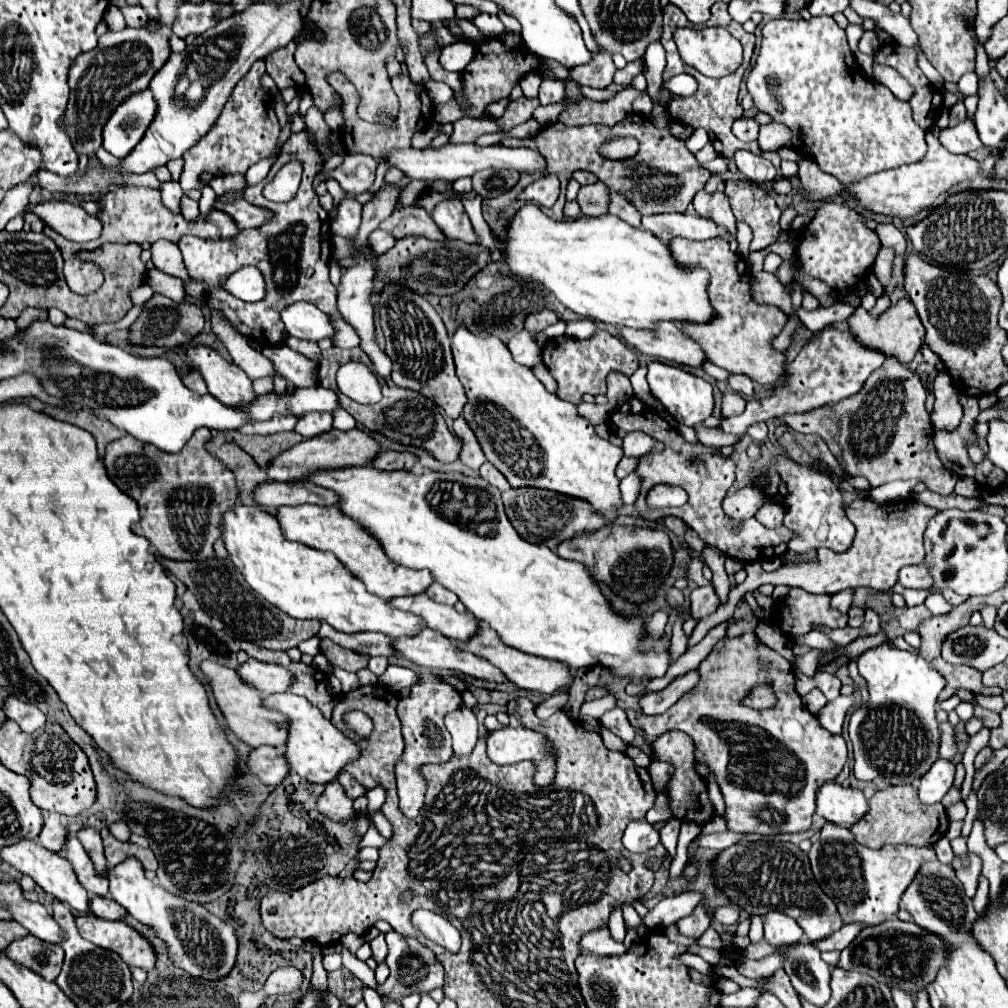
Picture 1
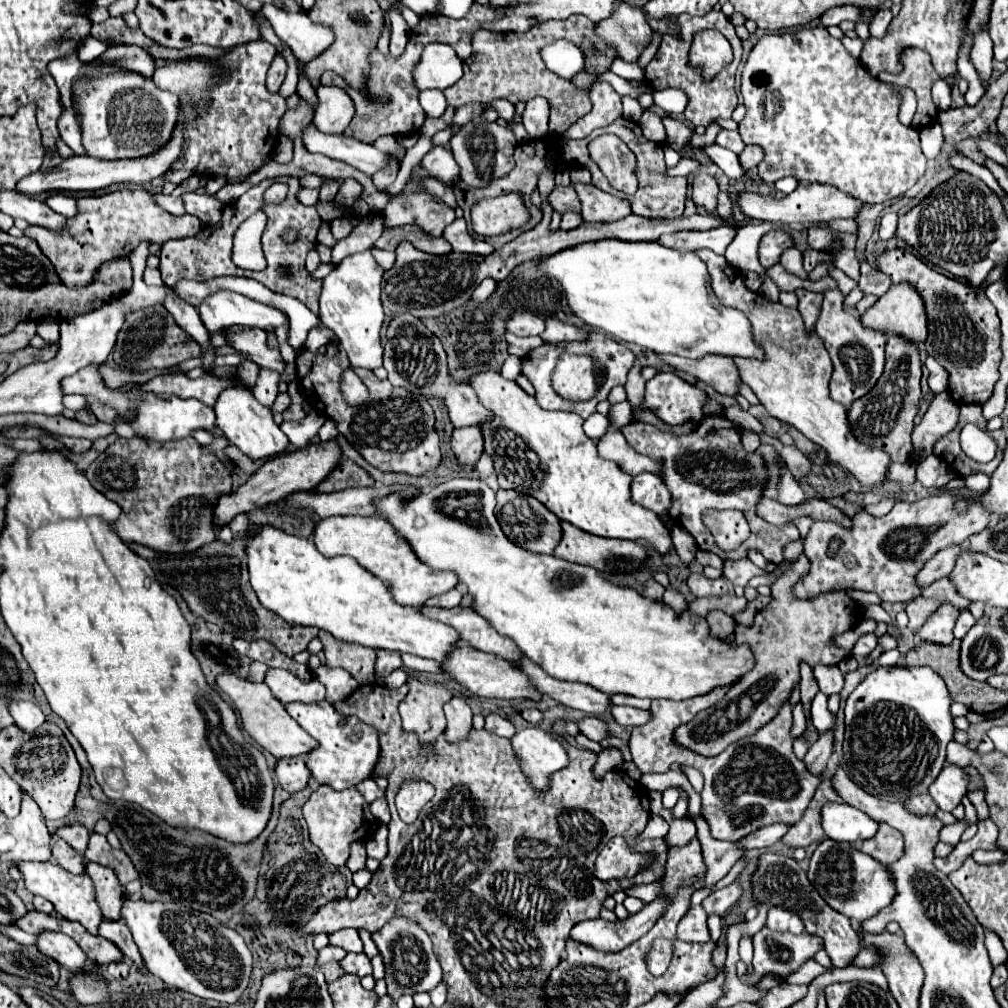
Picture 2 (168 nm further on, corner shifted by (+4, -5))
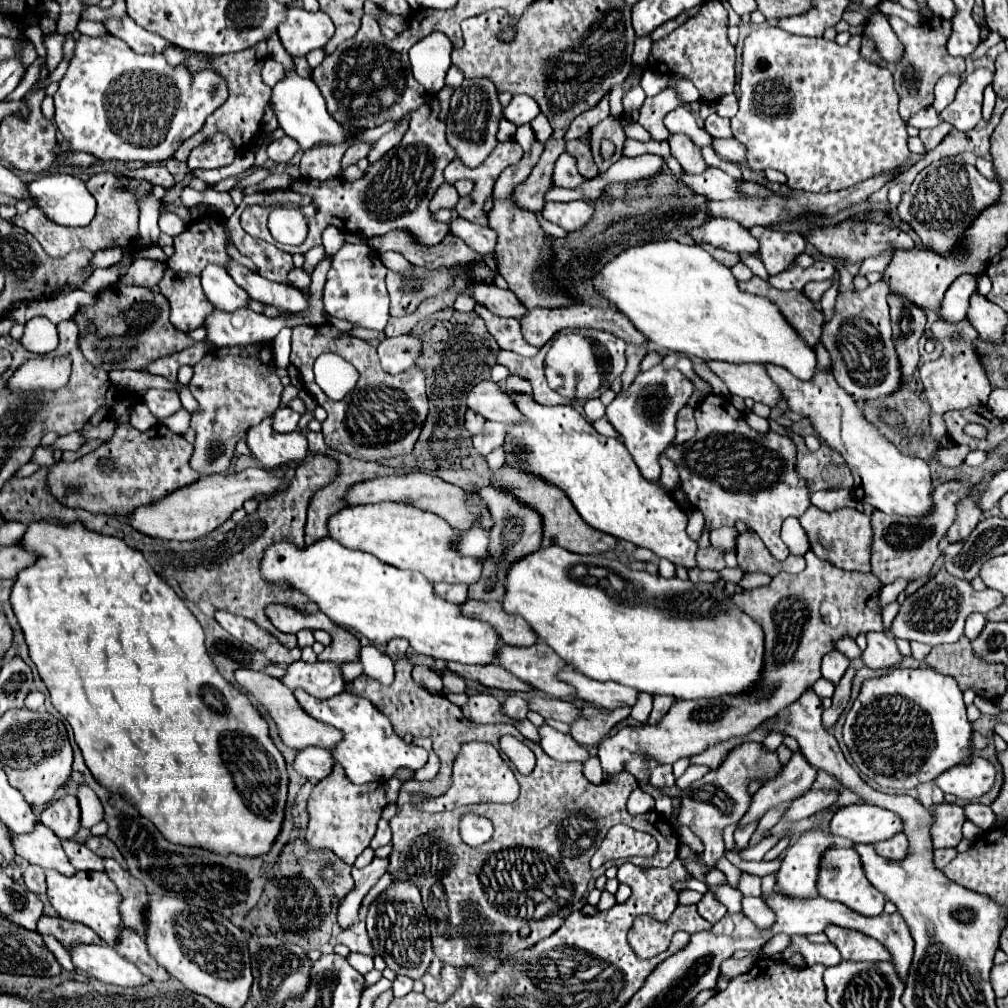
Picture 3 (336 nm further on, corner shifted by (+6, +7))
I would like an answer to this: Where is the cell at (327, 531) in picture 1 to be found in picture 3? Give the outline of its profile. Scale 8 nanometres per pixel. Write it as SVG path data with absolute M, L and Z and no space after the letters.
M374 503L374 505L360 505L360 507L344 507L342 511L334 513L328 519L328 537L332 537L334 541L338 541L340 545L348 547L348 549L362 549L366 553L372 553L374 557L378 557L380 561L400 567L400 569L410 569L410 571L420 571L430 583L476 583L480 579L480 563L472 557L464 557L458 555L452 547L450 541L456 535L456 531L438 515L428 513L428 511L420 511L416 507L408 507L404 503Z

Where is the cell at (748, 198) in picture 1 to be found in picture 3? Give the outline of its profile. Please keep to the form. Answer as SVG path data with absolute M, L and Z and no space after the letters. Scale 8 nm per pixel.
M752 227L750 233L758 239L760 249L758 255L770 275L782 273L788 263L796 259L798 253L804 251L804 237L800 233L786 233L786 231L774 231L770 227Z

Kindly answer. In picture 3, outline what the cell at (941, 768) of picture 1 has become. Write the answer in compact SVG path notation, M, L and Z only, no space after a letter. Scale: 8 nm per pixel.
M970 757L968 763L954 765L936 777L936 787L958 799L978 799L990 791L994 783L994 767L982 757Z

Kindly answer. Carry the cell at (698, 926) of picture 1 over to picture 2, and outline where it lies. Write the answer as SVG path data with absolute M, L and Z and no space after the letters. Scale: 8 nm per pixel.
M734 881L732 885L728 885L728 887L724 887L724 889L712 891L712 895L704 899L702 907L704 907L708 913L724 915L724 913L738 901L740 895L742 895L742 887L740 887L738 881Z

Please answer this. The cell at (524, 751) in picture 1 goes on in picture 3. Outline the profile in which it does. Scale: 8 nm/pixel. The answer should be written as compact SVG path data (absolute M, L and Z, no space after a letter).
M546 723L538 727L538 733L540 733L540 747L556 761L584 761L590 757L590 753L580 743L576 743L572 735L560 733Z

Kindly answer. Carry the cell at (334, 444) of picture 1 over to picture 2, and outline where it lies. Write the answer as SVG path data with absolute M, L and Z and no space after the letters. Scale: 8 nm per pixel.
M326 441L326 443L320 443L316 447L310 445L306 449L292 451L292 453L286 453L282 457L270 459L254 475L250 475L248 481L238 487L238 491L232 491L230 495L222 495L220 503L214 505L214 521L218 523L218 529L222 529L226 523L230 523L230 519L234 519L240 513L248 513L256 507L278 503L292 493L314 489L338 465L340 459L342 459L340 447L334 441Z

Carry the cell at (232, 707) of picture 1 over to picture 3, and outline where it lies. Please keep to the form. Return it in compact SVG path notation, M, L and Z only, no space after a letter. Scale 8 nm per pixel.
M238 669L238 671L234 671L234 677L236 677L238 685L246 693L256 697L256 701L268 711L268 715L276 723L278 737L282 739L282 743L286 747L292 747L296 751L300 751L304 747L310 747L310 745L328 749L328 747L334 747L340 741L340 733L334 727L328 727L328 725L324 725L324 723L320 723L320 721L316 721L316 719L312 719L310 715L304 713L304 709L296 703L296 697L292 695L292 691L288 687L284 687L284 683L280 679L270 677L262 671L252 671L252 669Z

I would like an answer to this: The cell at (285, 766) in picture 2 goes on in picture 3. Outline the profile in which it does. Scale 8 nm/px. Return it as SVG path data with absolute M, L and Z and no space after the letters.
M306 747L294 757L294 771L306 779L324 779L332 771L332 755L322 747Z

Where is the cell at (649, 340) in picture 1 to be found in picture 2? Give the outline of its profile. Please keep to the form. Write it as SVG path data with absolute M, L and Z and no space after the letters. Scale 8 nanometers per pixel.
M660 355L660 359L670 363L676 369L682 369L682 371L690 373L692 377L696 377L702 383L714 387L722 395L728 395L728 397L738 395L738 387L742 383L742 379L738 375L738 367L728 357L706 355L706 359L694 361L694 359L674 357L674 355Z

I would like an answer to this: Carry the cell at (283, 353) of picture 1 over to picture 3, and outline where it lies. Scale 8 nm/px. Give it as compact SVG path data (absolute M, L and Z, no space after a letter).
M220 311L210 313L204 321L204 325L208 327L208 339L216 345L216 347L234 347L234 345L260 345L260 343L272 343L272 339L278 335L278 331L286 325L296 327L300 323L300 319L268 319L262 313L254 313L254 311L234 311L234 313L224 313L220 315Z

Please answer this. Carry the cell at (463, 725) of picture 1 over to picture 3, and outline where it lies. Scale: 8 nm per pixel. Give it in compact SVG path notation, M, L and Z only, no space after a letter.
M448 672L443 674L442 681L446 693L464 693L464 691L466 691L466 683L464 683L464 679L456 677L454 673Z

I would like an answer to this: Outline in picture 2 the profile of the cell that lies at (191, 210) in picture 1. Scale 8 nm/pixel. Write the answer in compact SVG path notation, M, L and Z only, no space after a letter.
M152 195L152 200L156 201L162 209L166 209L168 213L172 213L172 215L184 215L186 211L184 211L184 205L180 203L180 199L178 197L172 197L172 195Z

